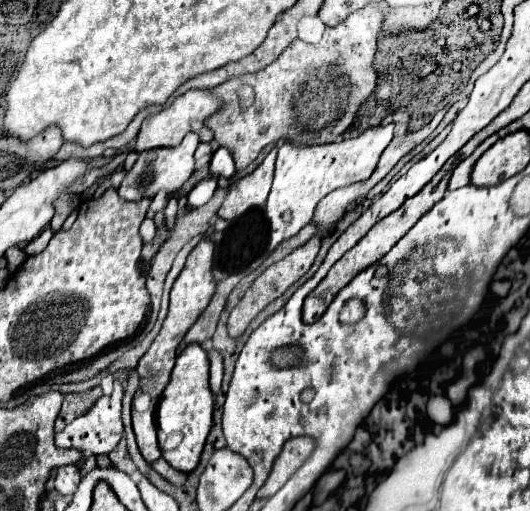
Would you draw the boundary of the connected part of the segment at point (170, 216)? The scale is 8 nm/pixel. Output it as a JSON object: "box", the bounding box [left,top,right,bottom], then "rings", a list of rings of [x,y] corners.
{"box":[164,196,178,232],"rings":[[[172,196],[170,197],[164,211],[166,224],[169,229],[169,232],[171,232],[175,226],[177,209],[178,209],[178,200],[176,197]]]}

